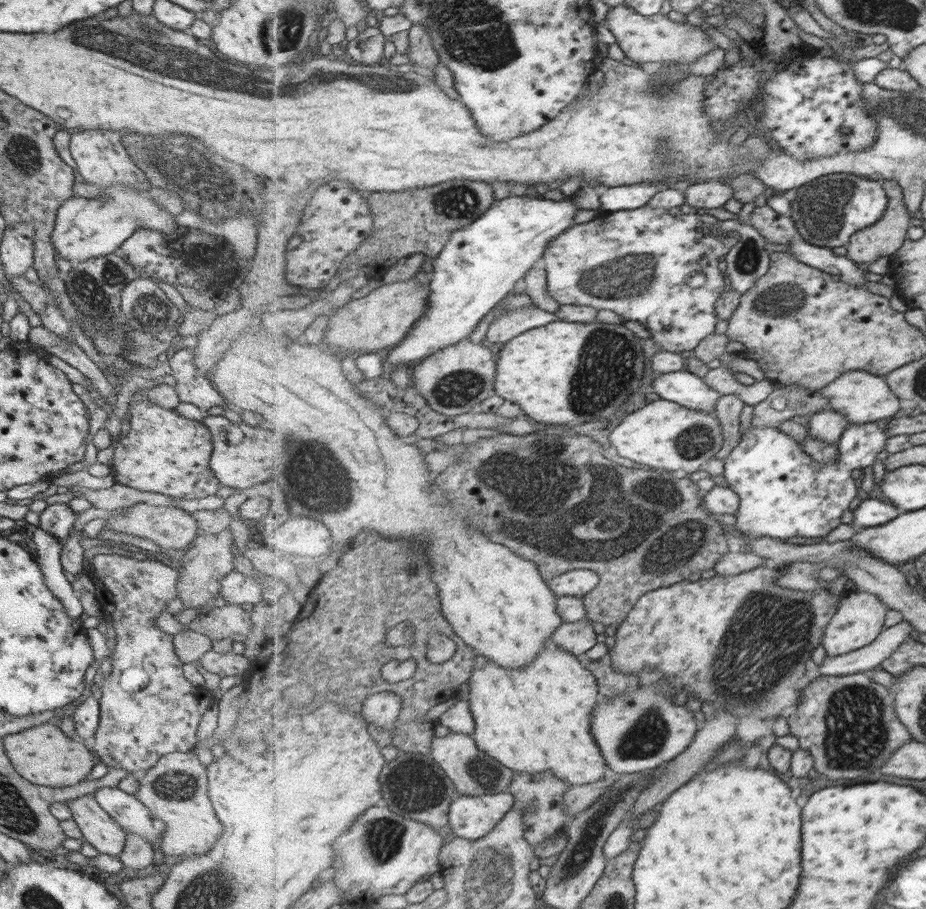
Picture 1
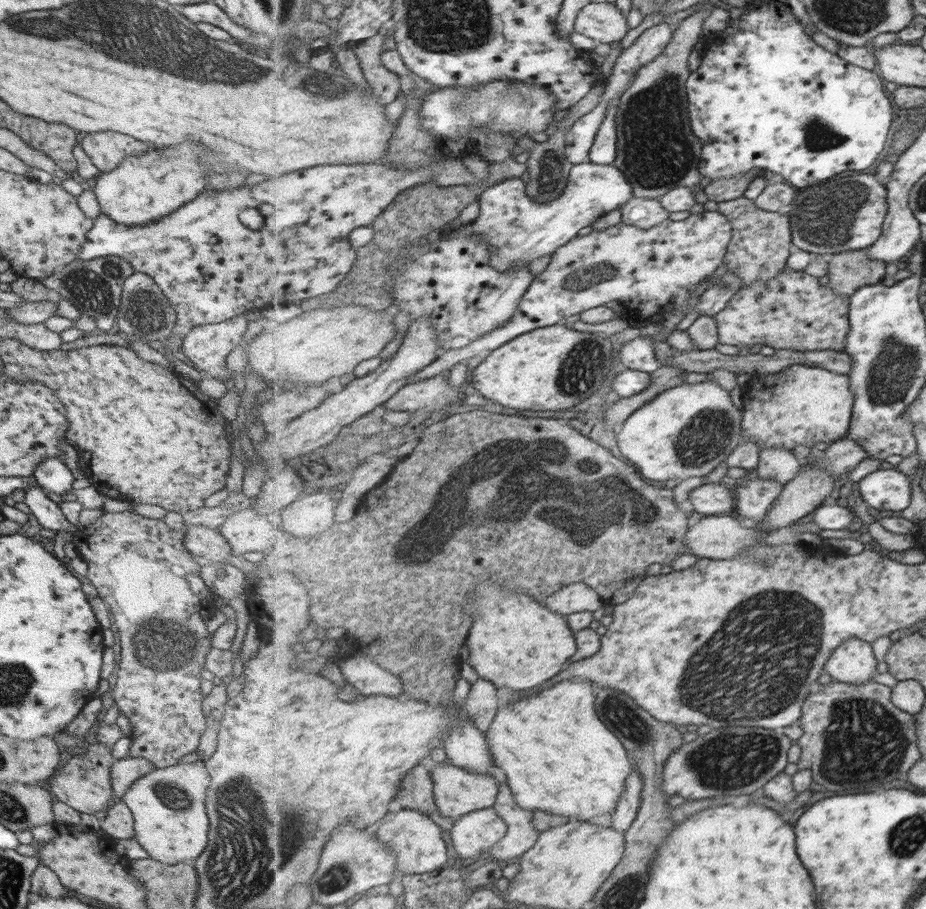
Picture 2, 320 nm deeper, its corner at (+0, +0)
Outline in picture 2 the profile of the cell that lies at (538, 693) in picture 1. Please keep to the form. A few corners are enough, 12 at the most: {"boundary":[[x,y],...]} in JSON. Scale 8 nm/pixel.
{"boundary":[[565,680],[498,709],[489,752],[521,808],[591,822],[635,763]]}

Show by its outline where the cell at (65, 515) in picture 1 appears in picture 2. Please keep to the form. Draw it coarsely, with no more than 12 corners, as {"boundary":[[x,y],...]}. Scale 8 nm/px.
{"boundary":[[59,457],[38,462],[32,476],[58,503],[73,476]]}

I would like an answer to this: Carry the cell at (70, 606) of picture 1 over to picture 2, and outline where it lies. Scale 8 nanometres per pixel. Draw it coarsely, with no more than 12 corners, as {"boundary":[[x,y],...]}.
{"boundary":[[37,484],[24,488],[25,503],[47,530],[75,532],[57,500]]}

